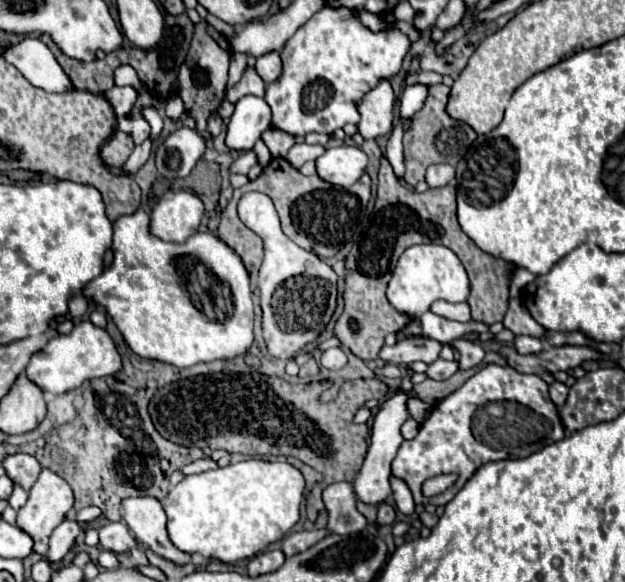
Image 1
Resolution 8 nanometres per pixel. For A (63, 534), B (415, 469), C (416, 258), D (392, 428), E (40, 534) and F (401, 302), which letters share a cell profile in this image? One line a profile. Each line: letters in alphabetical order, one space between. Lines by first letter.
A
B
C F
D
E

